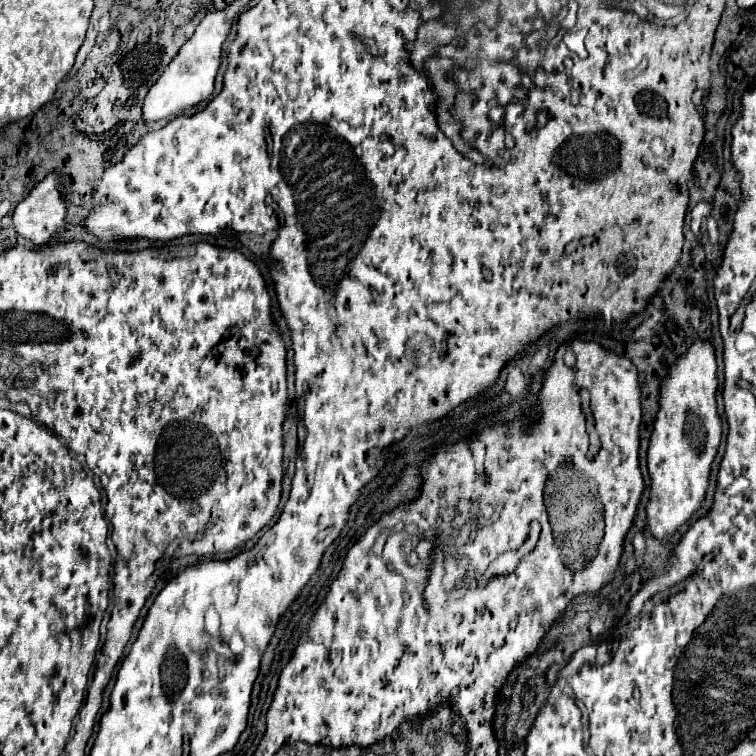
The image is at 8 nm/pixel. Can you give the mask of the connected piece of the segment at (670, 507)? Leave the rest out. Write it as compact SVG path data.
M695 342L687 354L683 354L669 370L669 376L661 384L661 410L657 414L657 422L651 434L649 444L649 474L651 474L651 498L647 504L647 524L651 534L661 540L673 536L679 526L683 526L695 510L703 506L707 488L709 488L709 476L711 466L717 456L717 448L721 444L723 424L717 412L717 362L715 362L715 350L709 342Z

